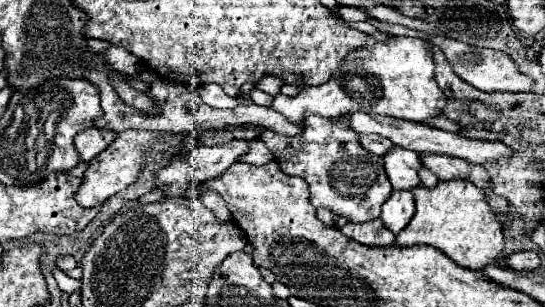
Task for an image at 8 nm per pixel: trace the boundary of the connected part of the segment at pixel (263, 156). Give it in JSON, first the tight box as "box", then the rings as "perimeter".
{"box":[236,139,274,165],"perimeter":[[[252,139],[248,143],[250,143],[250,151],[242,159],[236,159],[238,163],[264,165],[264,163],[270,163],[270,159],[274,159],[274,155],[270,155],[270,151],[266,149],[266,145],[260,139]]]}

